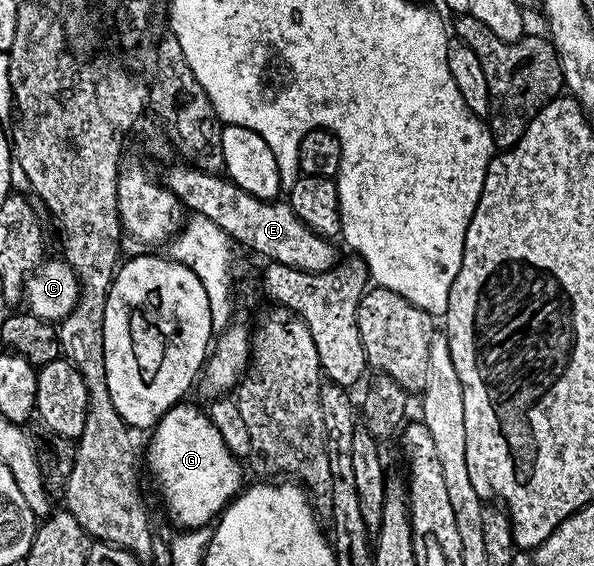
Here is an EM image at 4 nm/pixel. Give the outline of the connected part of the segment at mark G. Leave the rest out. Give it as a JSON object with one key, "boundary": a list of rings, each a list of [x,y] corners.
{"boundary":[[[177,402],[169,408],[161,420],[156,421],[151,429],[152,437],[148,440],[148,468],[156,479],[156,488],[164,499],[164,508],[168,516],[181,529],[203,528],[211,525],[224,511],[226,505],[241,491],[241,461],[232,455],[232,451],[222,442],[218,426],[210,422],[207,411],[195,408],[192,404]]]}

